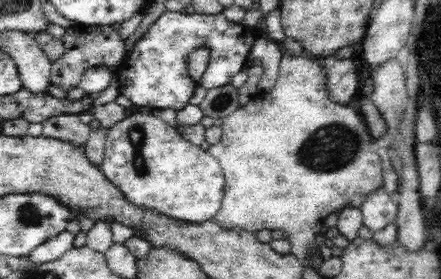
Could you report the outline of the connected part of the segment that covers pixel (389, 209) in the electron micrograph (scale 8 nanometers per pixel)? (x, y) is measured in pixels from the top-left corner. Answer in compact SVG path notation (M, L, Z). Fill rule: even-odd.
M383 187L365 196L361 209L362 225L372 233L382 231L397 219L397 202Z

